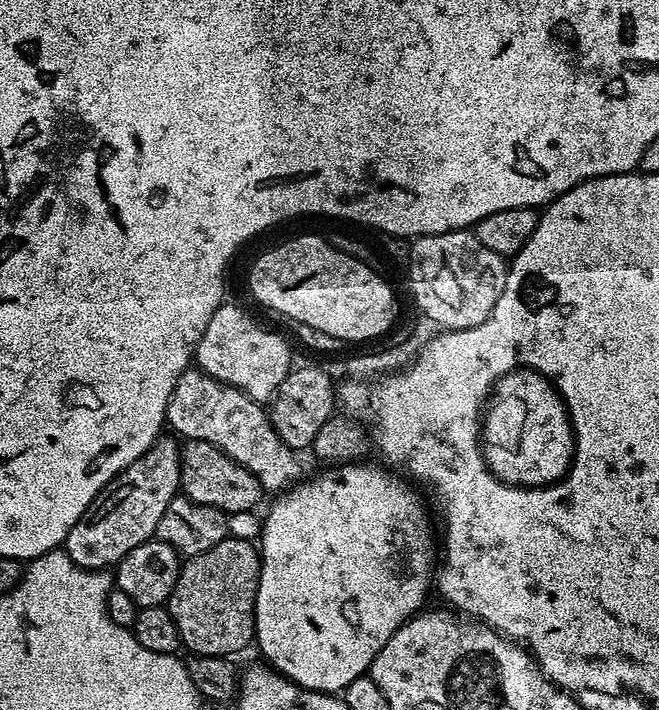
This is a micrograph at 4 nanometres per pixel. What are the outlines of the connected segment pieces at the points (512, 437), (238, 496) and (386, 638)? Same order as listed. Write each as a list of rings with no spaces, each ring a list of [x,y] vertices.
[[[516,369],[497,380],[482,420],[481,441],[484,460],[497,480],[520,487],[548,487],[563,479],[575,452],[564,400],[551,381],[532,369]]]
[[[209,444],[191,445],[192,452],[181,451],[180,454],[180,492],[202,506],[210,506],[222,510],[226,514],[232,512],[248,512],[262,497],[260,479],[246,466],[231,460],[225,452],[220,452]]]
[[[368,462],[325,467],[323,469],[325,472],[320,472],[317,476],[310,477],[309,480],[301,479],[279,493],[273,499],[276,501],[268,508],[268,517],[264,520],[264,529],[260,532],[260,540],[258,539],[260,581],[256,595],[254,644],[255,647],[260,647],[261,654],[265,656],[263,659],[280,675],[286,677],[287,680],[293,680],[297,686],[306,690],[340,694],[346,686],[350,686],[350,682],[354,682],[354,678],[365,675],[371,669],[374,658],[378,658],[378,650],[382,650],[382,646],[390,642],[392,635],[425,607],[424,599],[428,596],[428,588],[430,592],[434,584],[438,540],[437,537],[436,540],[432,537],[432,520],[428,517],[428,508],[424,505],[423,498],[415,492],[417,489],[407,479],[399,480],[396,477],[399,475],[393,474],[387,467],[379,463],[378,465],[364,463]]]

